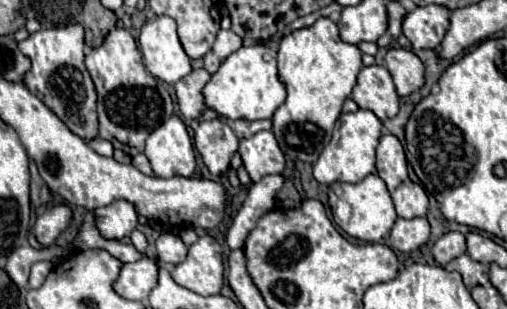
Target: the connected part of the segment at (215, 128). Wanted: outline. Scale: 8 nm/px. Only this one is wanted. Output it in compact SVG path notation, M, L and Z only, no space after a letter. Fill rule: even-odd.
M219 119L201 121L199 127L195 129L193 141L209 173L213 177L225 175L229 169L229 161L239 145L239 139L235 137L233 129L227 123L221 123Z

